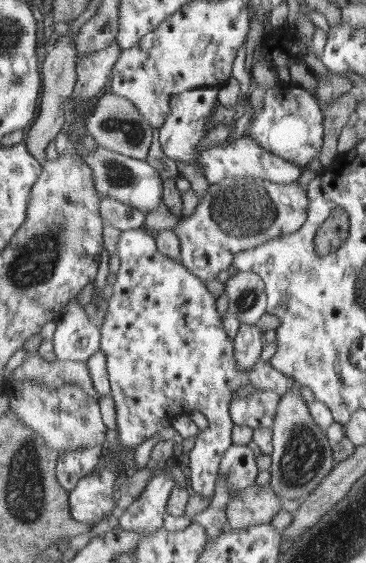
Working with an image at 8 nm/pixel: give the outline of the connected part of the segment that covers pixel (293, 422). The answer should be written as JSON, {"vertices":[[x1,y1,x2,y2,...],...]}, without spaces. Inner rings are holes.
{"vertices":[[293,388,283,396,277,409,277,417,272,430,272,444,275,448,270,455,272,464,270,471,271,488,284,499,299,500,315,492,323,479,337,464,333,460,333,450,325,436,326,429,320,428,312,417,311,408]]}

